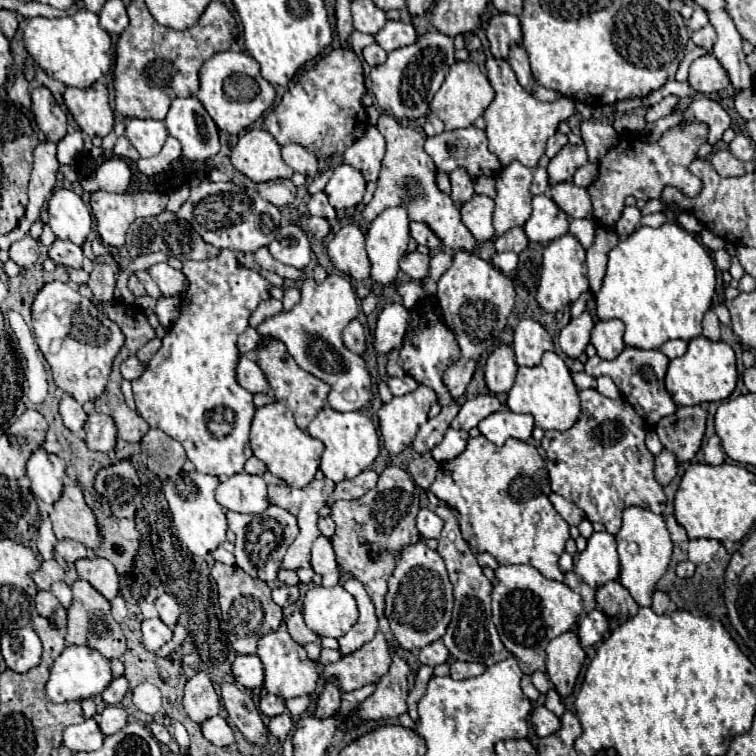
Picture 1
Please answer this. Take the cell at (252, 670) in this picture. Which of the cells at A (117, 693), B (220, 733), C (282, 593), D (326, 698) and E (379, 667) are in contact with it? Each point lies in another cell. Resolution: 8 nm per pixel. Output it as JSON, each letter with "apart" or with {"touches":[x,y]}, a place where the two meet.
{"A":"apart","B":"apart","C":"apart","D":"apart","E":"apart"}

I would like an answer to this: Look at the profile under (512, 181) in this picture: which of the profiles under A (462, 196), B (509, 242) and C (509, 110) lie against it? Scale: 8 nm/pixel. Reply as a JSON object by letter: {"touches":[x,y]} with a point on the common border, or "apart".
{"A":"apart","B":{"touches":[509,229]},"C":{"touches":[520,162]}}

